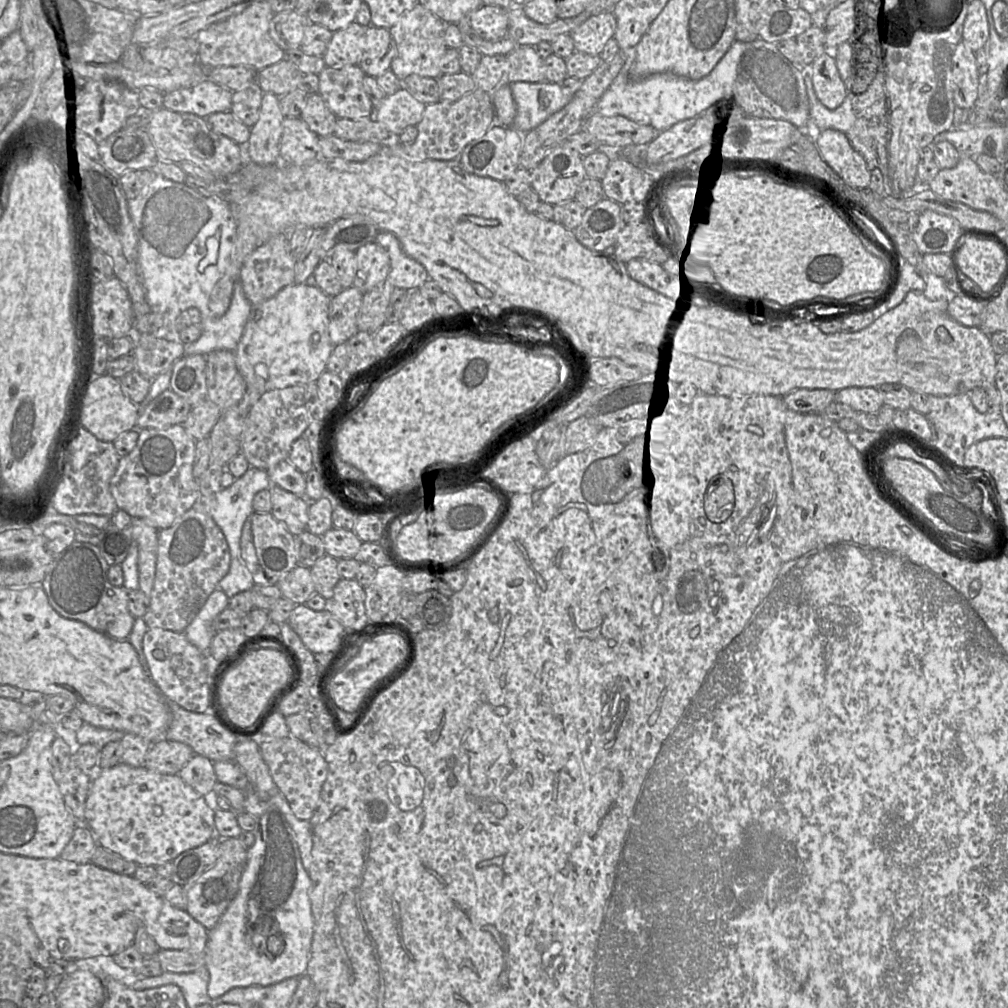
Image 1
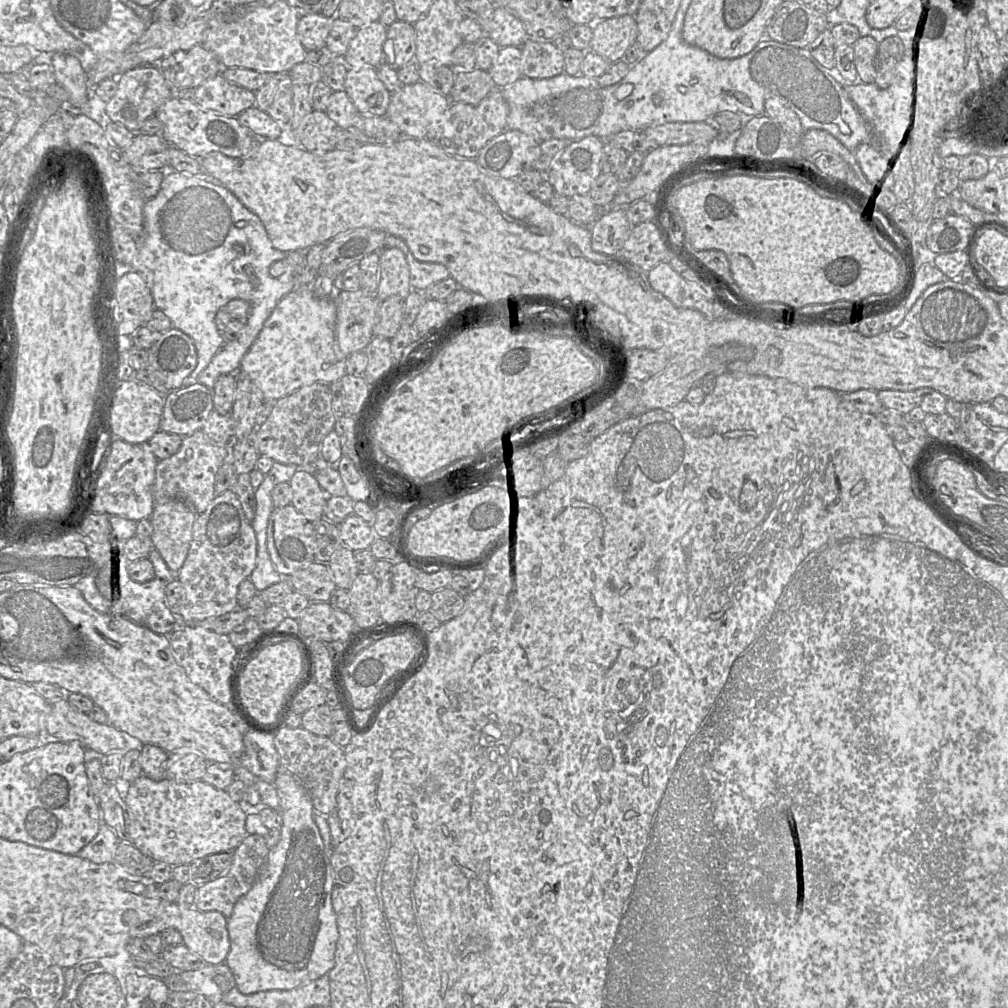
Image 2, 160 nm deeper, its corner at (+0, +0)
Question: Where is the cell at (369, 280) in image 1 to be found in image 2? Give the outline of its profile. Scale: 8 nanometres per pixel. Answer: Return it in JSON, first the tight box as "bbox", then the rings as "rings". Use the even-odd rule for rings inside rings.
{"bbox":[377,248,412,298],"rings":[[[398,248],[380,250],[377,297],[406,298],[412,290],[410,270],[404,253]]]}

